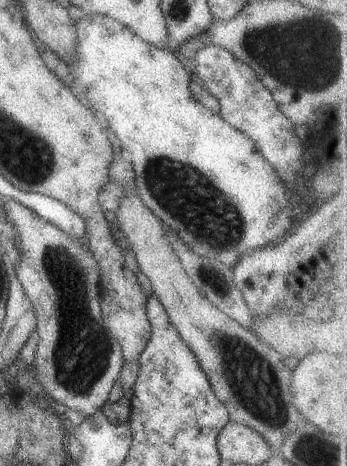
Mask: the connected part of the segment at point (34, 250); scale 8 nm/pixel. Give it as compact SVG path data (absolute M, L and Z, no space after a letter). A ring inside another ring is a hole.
M6 200L1 204L1 208L17 232L15 240L19 258L17 262L13 262L13 270L17 282L32 304L36 318L34 330L37 331L39 340L33 364L37 366L37 382L43 384L43 388L55 402L63 404L66 408L78 410L87 418L99 411L106 400L114 397L116 390L114 385L124 361L119 343L110 336L103 322L97 260L86 244L79 243L77 238L67 236L67 232L35 216L35 212L27 210L22 204Z

